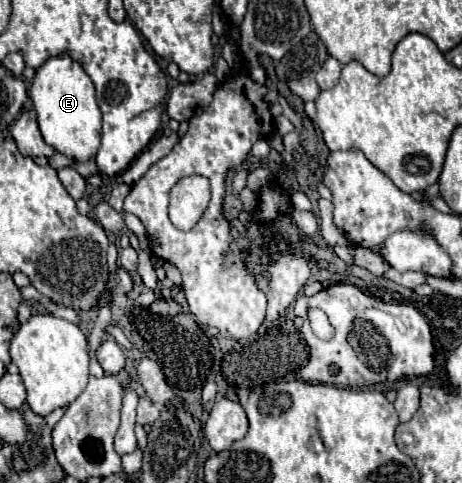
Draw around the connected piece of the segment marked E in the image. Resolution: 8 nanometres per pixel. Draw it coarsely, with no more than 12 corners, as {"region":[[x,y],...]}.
{"region":[[68,55],[36,71],[42,137],[80,163],[100,147],[94,85]]}

